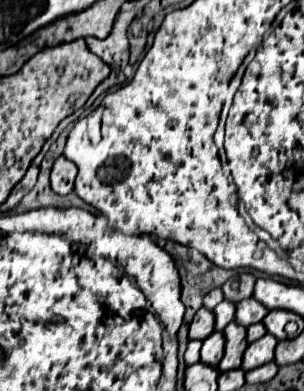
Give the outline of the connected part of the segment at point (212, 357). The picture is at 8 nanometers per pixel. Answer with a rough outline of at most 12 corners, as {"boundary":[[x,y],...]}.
{"boundary":[[213,332],[203,340],[201,360],[217,366],[223,358],[225,336]]}

